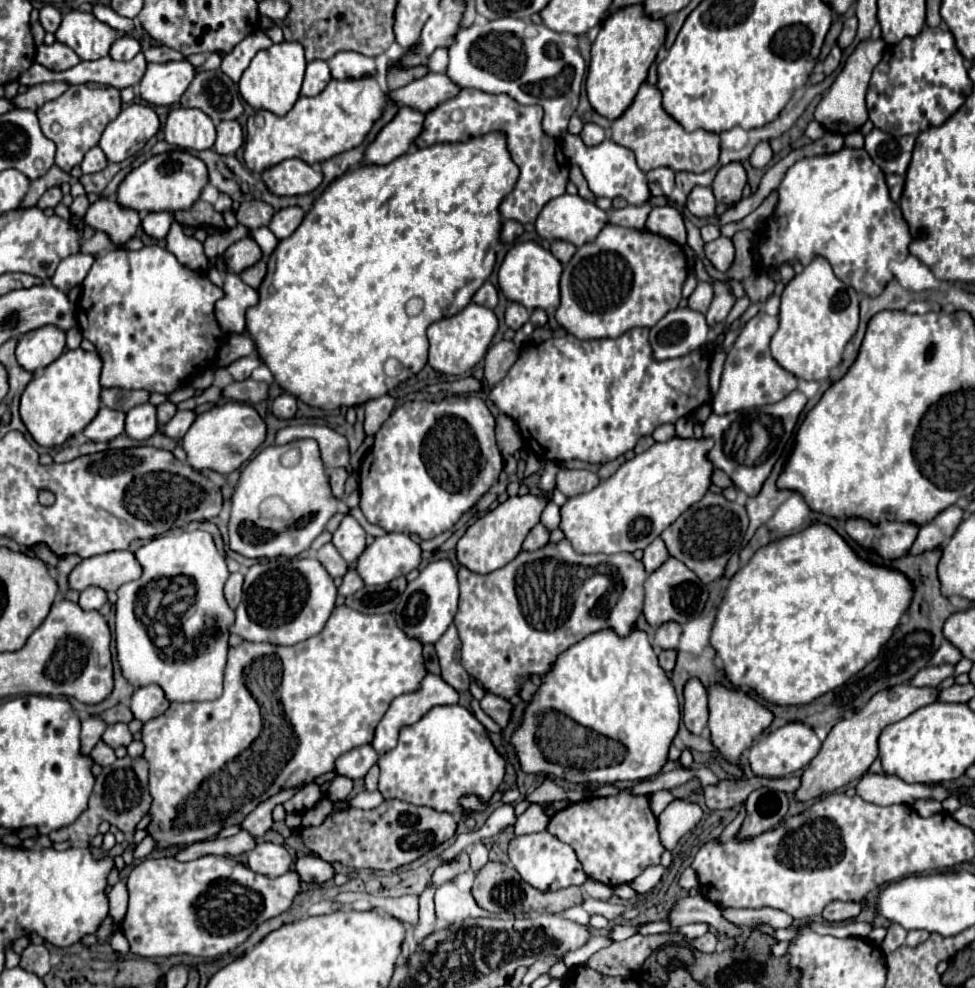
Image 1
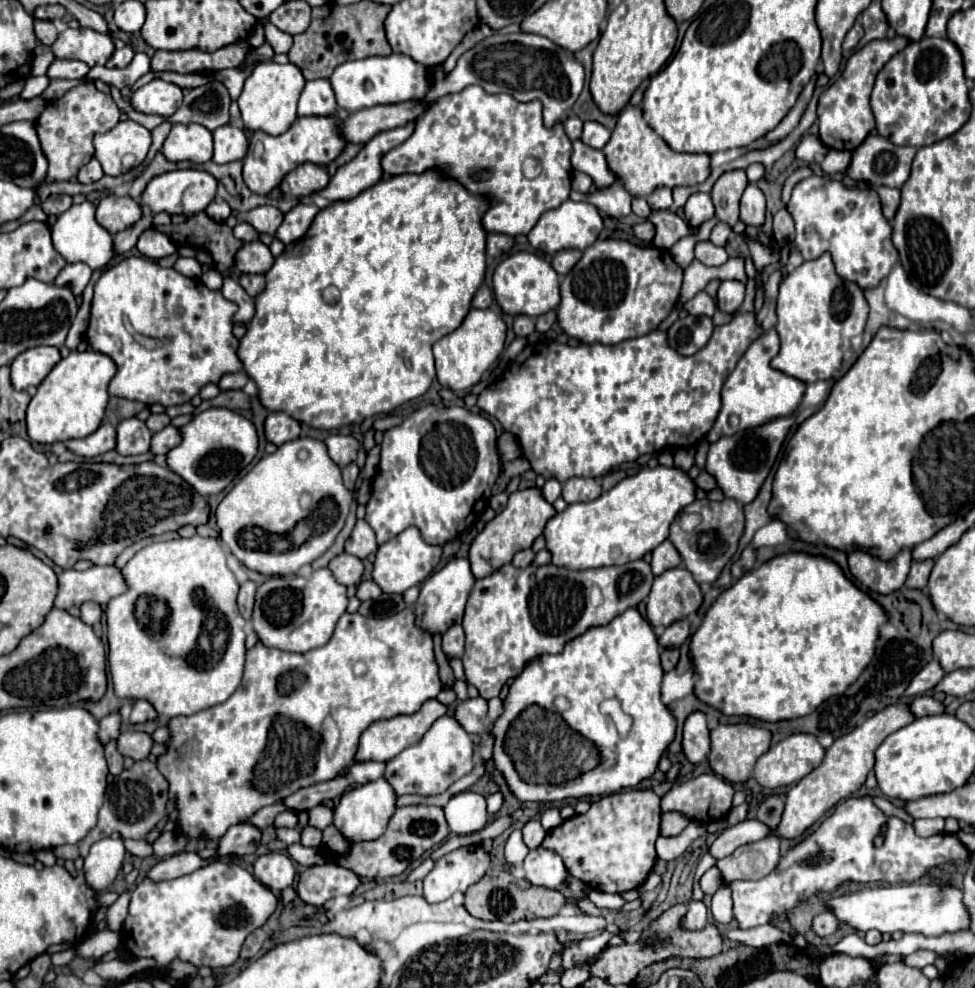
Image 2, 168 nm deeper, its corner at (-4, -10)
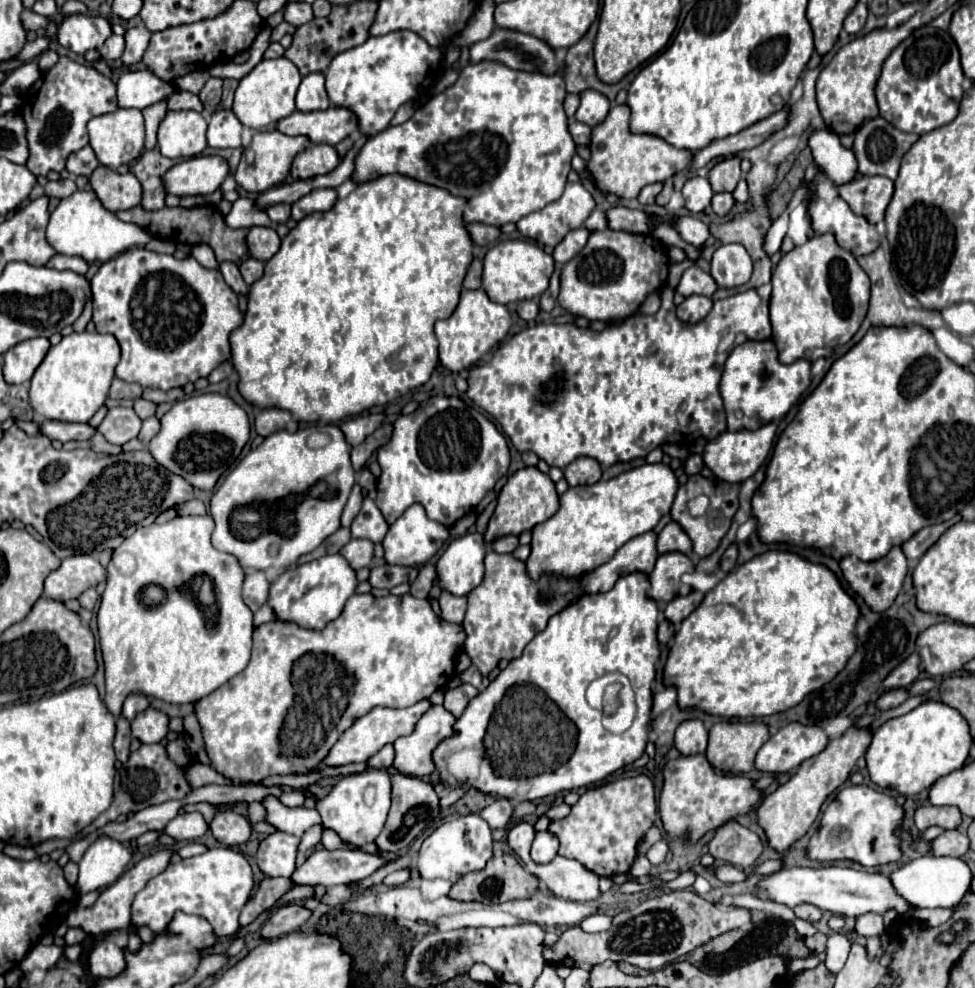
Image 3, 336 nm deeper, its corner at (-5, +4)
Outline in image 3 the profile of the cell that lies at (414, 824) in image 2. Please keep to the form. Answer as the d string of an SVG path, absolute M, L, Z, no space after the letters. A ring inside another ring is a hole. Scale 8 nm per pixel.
M391 773L391 809L381 835L377 837L379 851L399 851L405 849L431 821L439 815L439 797L435 789L421 777L409 777L403 773Z

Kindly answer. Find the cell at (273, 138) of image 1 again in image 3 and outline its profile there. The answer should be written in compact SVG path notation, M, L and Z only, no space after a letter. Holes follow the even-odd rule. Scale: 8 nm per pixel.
M267 129L265 133L255 133L253 141L249 145L249 151L253 153L253 163L247 163L247 157L243 155L237 171L235 171L235 181L237 185L247 191L247 193L263 193L275 185L281 185L285 181L285 177L289 175L291 169L291 161L293 157L305 149L305 145L309 145L307 137L287 137L283 133L279 133L277 129Z

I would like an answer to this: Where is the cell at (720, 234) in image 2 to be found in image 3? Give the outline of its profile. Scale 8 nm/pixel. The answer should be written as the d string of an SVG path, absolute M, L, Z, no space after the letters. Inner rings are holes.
M715 193L715 195L713 195L711 207L713 207L713 211L715 211L719 217L725 217L725 215L731 211L733 205L735 205L735 199L733 199L731 193Z

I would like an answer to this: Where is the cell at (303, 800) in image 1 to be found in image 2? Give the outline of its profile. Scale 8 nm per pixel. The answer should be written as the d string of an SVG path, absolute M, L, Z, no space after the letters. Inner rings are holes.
M274 803L274 805L270 805L270 807L262 807L262 811L258 811L258 813L254 815L254 819L250 819L248 823L264 829L264 827L272 825L272 823L274 823L274 817L276 817L278 813L282 813L282 811L294 811L294 809L286 807L284 803Z

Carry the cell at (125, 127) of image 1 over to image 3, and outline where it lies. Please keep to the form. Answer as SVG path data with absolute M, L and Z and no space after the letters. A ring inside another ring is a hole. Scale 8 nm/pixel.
M117 109L113 113L93 117L87 123L87 129L89 129L89 145L95 151L97 161L105 167L117 169L119 165L129 164L143 151L145 125L143 125L143 115L139 109Z

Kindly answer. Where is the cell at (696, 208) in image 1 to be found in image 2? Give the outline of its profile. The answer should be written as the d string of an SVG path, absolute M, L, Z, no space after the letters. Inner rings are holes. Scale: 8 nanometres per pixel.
M708 193L690 195L690 199L686 201L686 207L684 207L684 215L692 227L700 227L704 221L712 219L714 217L714 203L712 203L710 195Z

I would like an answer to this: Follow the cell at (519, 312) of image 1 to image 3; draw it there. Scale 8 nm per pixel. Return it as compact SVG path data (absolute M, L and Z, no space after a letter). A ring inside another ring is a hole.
M529 299L529 301L519 301L519 303L517 303L517 315L519 315L521 319L525 319L525 321L533 321L533 319L537 317L537 313L539 313L539 305L537 305L537 301Z

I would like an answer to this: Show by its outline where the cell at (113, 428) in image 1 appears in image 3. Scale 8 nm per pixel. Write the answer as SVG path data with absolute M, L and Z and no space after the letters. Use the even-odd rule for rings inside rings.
M37 421L37 427L41 431L41 435L49 437L51 441L57 439L61 443L71 441L71 439L89 439L95 429L85 425L85 423L63 423L63 421Z

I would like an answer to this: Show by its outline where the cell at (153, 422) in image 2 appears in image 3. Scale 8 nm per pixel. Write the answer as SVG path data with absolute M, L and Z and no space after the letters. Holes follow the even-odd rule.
M137 399L135 403L133 403L133 411L141 417L141 419L147 419L147 417L151 417L151 415L155 415L155 403L151 403L151 401L145 401L145 399Z

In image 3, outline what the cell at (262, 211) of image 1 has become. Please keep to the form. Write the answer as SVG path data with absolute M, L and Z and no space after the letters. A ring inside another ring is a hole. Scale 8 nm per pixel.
M273 205L271 209L267 209L267 215L275 223L285 223L291 217L291 205Z

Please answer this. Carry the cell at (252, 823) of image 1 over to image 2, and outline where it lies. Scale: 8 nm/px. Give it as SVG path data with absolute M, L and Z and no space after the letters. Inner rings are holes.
M240 823L234 825L226 831L226 835L222 835L222 839L218 841L218 853L220 855L250 855L258 849L262 841L262 831L252 825L252 823Z

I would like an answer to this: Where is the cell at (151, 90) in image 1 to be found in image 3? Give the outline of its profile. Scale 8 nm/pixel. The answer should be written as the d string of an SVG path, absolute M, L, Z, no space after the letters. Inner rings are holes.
M125 71L117 81L117 103L119 107L145 109L163 97L169 97L173 87L165 81L159 81L153 73L147 71Z

